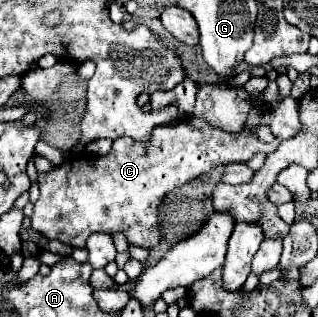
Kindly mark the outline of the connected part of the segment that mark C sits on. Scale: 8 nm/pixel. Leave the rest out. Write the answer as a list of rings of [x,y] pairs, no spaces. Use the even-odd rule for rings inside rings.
[[[287,96],[275,110],[267,110],[267,106],[253,106],[247,130],[241,134],[229,134],[205,126],[201,118],[189,118],[175,126],[157,126],[145,142],[117,138],[107,156],[91,158],[77,154],[55,170],[39,174],[41,198],[35,202],[31,216],[33,230],[47,240],[55,238],[73,248],[83,248],[85,240],[95,232],[123,232],[129,244],[151,250],[159,244],[159,204],[167,192],[195,180],[215,166],[247,162],[257,152],[269,154],[283,140],[293,138],[297,130],[301,130],[297,100]],[[257,126],[269,126],[271,134],[279,142],[259,142],[253,132]]]

